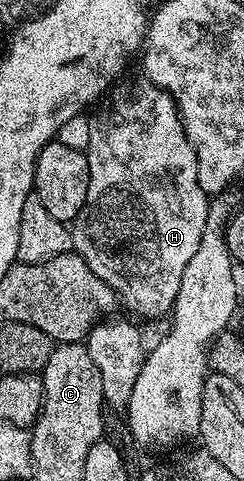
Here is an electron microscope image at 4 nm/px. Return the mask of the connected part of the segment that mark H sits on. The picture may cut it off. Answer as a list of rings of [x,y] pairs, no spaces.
[[[139,76],[133,82],[120,80],[111,87],[107,95],[106,103],[108,107],[101,112],[92,122],[90,132],[90,144],[87,148],[88,167],[90,168],[90,188],[86,192],[86,204],[78,212],[75,222],[71,223],[72,250],[82,255],[86,264],[90,264],[90,272],[98,276],[114,291],[121,303],[124,302],[136,314],[141,314],[144,318],[160,318],[171,311],[175,304],[175,297],[178,296],[178,288],[182,282],[182,274],[186,269],[186,264],[194,257],[199,244],[202,241],[202,232],[206,228],[206,216],[208,215],[209,195],[204,193],[198,180],[198,160],[194,148],[188,143],[188,137],[184,131],[184,122],[180,118],[180,110],[176,107],[176,101],[168,91],[149,82],[147,77]]]

